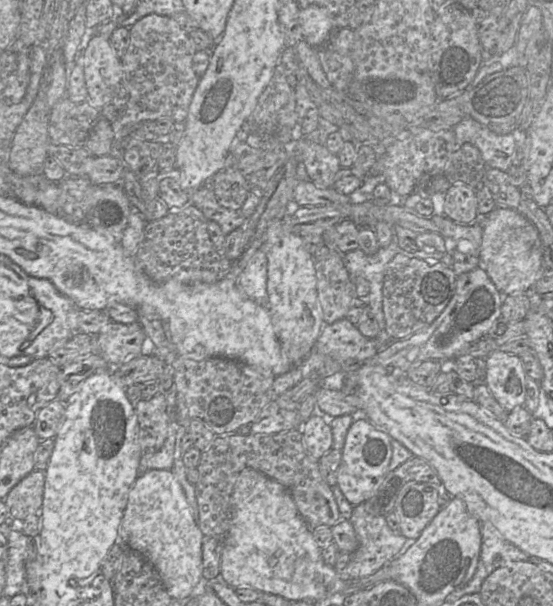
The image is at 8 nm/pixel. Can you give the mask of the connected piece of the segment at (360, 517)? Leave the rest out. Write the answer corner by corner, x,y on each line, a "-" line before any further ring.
360,504
354,507
350,521
355,529
359,547
352,554
347,567
339,572
343,581
368,577
401,554
407,538
400,531
391,529
385,516
371,515
365,510
364,504

